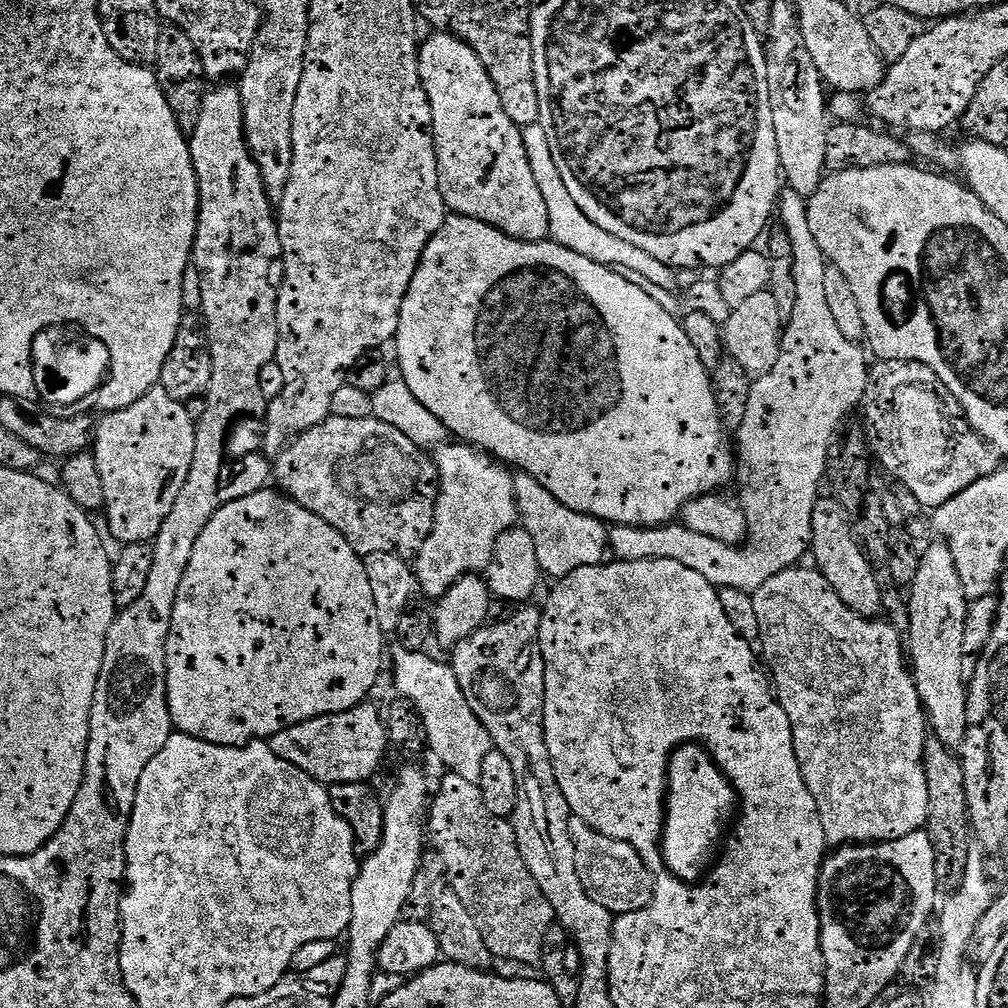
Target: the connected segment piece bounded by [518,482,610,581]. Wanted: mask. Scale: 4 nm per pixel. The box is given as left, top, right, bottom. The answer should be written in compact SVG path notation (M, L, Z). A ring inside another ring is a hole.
M530 482L526 486L518 494L521 511L523 515L525 512L528 522L526 532L532 535L537 543L540 561L549 577L552 575L554 579L563 581L579 572L581 568L599 568L609 559L609 525L562 506L558 498L554 498L538 483Z

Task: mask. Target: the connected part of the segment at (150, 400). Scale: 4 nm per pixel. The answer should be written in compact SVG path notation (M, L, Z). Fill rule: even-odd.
M154 390L137 404L131 404L121 412L108 412L101 424L94 428L94 455L102 474L102 486L106 490L104 508L118 504L130 492L140 500L140 510L146 500L148 516L150 504L154 504L154 522L162 516L162 523L171 518L192 474L195 460L197 421L192 421L187 403L175 400L163 390ZM168 478L168 504L164 506L164 488Z

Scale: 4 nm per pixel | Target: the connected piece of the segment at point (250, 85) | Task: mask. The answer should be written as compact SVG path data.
M267 13L262 24L262 43L253 51L239 81L244 113L244 136L269 193L283 193L292 177L296 99L306 70L308 35L312 33L313 13Z

